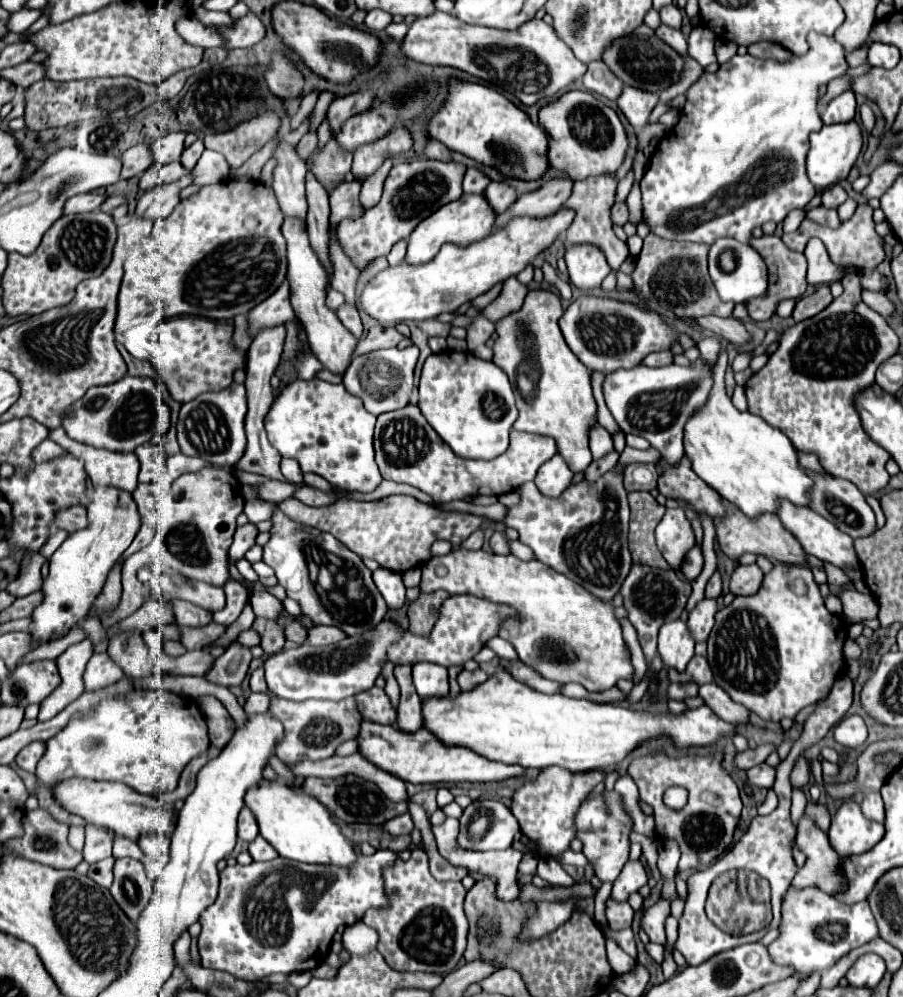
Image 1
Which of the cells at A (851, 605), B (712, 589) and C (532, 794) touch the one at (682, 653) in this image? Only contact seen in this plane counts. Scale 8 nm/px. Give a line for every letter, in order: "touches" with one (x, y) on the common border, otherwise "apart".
A: apart
B: apart
C: apart

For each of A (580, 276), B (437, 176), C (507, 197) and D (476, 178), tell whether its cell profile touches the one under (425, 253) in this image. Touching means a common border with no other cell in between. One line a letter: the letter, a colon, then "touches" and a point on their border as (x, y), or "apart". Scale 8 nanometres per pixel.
A: apart
B: touches (432, 213)
C: touches (488, 203)
D: touches (472, 193)

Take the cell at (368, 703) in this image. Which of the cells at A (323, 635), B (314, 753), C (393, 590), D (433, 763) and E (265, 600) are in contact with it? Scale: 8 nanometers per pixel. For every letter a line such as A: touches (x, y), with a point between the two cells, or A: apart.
A: apart
B: touches (359, 708)
C: apart
D: touches (377, 722)
E: apart

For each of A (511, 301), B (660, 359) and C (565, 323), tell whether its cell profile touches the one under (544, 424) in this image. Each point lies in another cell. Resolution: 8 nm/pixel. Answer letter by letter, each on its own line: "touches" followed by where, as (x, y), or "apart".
A: touches (516, 309)
B: apart
C: touches (568, 345)

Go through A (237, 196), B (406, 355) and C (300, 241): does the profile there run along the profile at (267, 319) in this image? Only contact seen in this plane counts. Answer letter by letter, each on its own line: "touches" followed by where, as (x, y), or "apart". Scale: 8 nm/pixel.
A: touches (265, 298)
B: apart
C: touches (289, 298)

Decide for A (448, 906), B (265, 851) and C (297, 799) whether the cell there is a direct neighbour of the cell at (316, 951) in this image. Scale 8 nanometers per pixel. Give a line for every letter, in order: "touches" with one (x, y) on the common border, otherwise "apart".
A: touches (385, 889)
B: touches (266, 860)
C: touches (329, 864)

